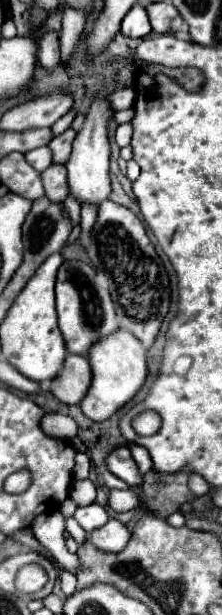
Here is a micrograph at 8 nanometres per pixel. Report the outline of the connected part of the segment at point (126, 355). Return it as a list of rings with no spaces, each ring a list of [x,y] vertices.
[[[115,331],[111,339],[103,339],[91,349],[89,363],[93,367],[93,383],[79,407],[91,421],[107,421],[143,387],[147,379],[147,351],[129,331]]]

